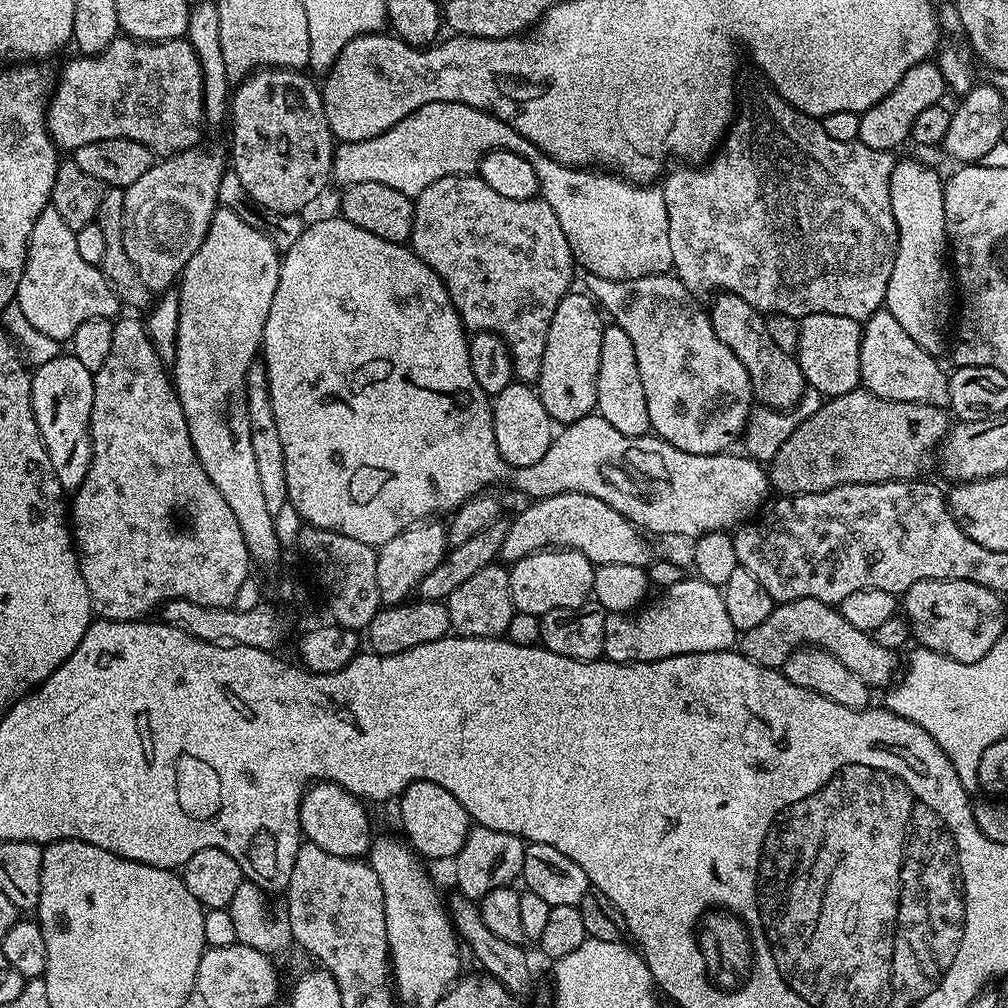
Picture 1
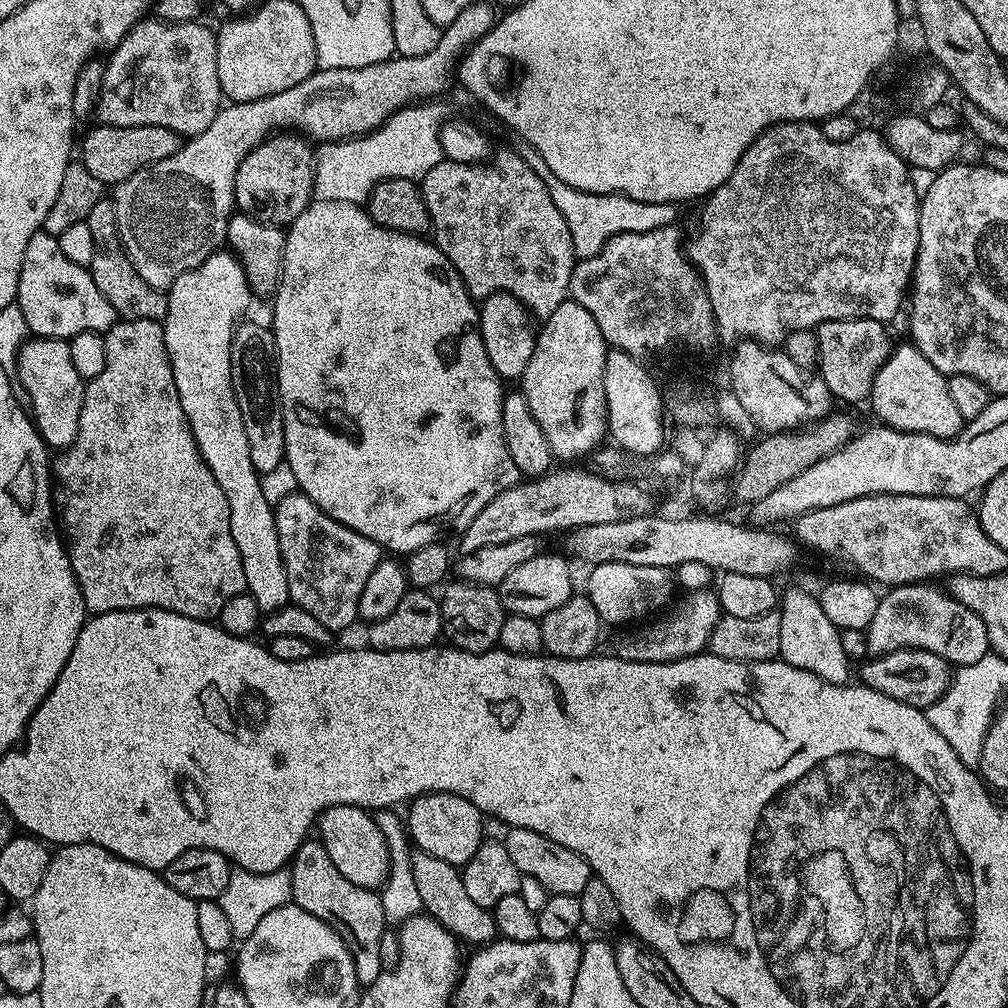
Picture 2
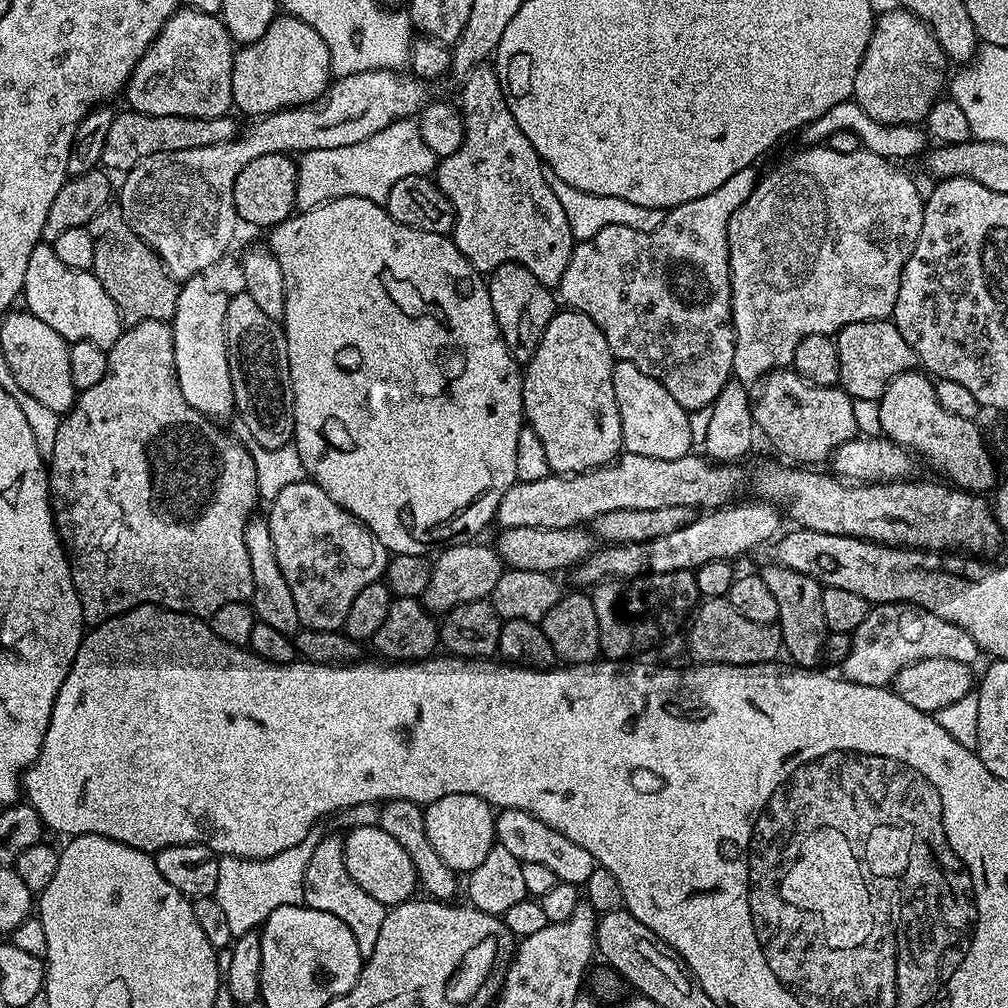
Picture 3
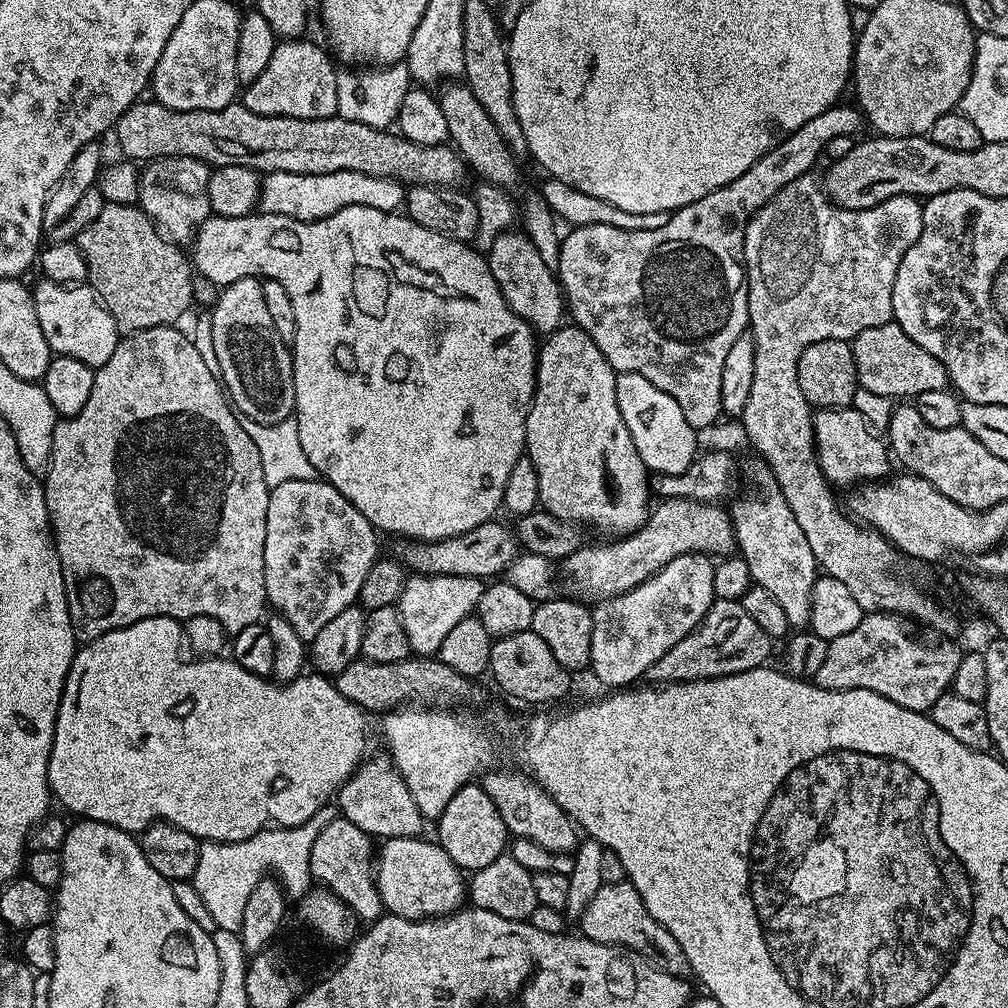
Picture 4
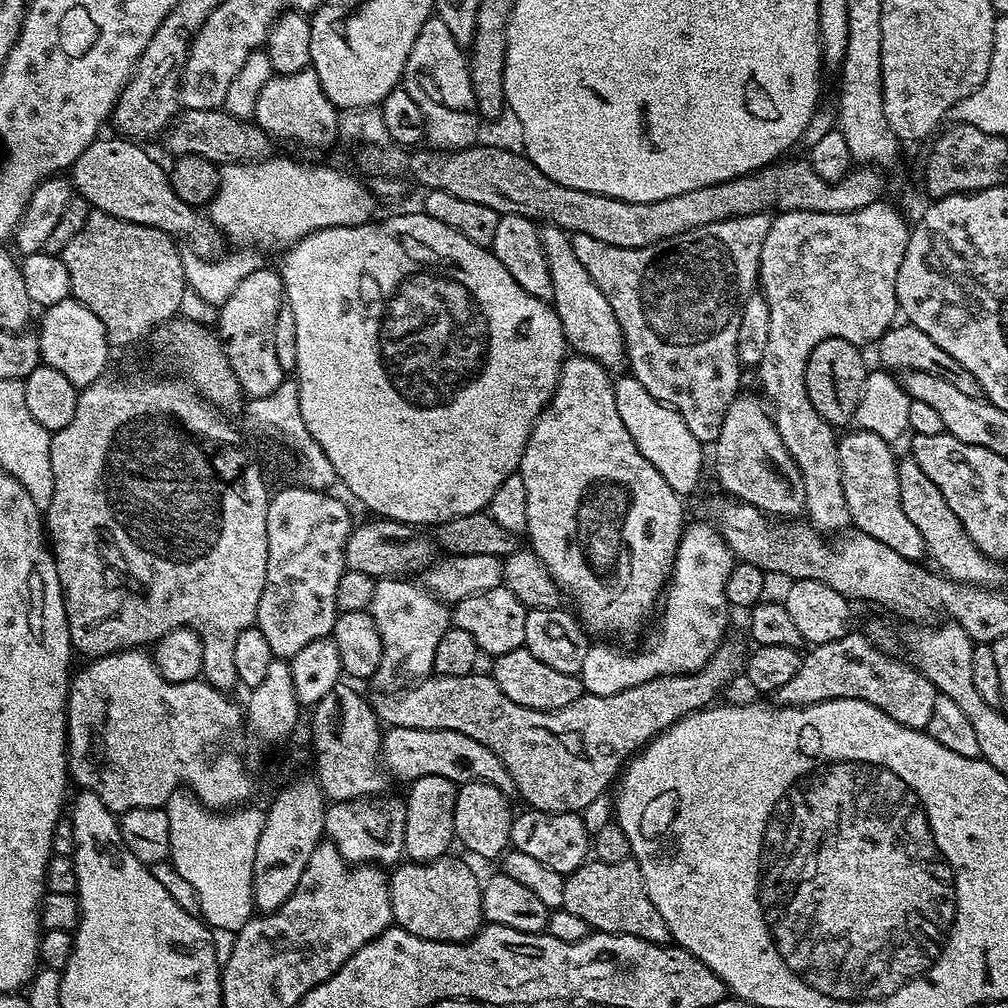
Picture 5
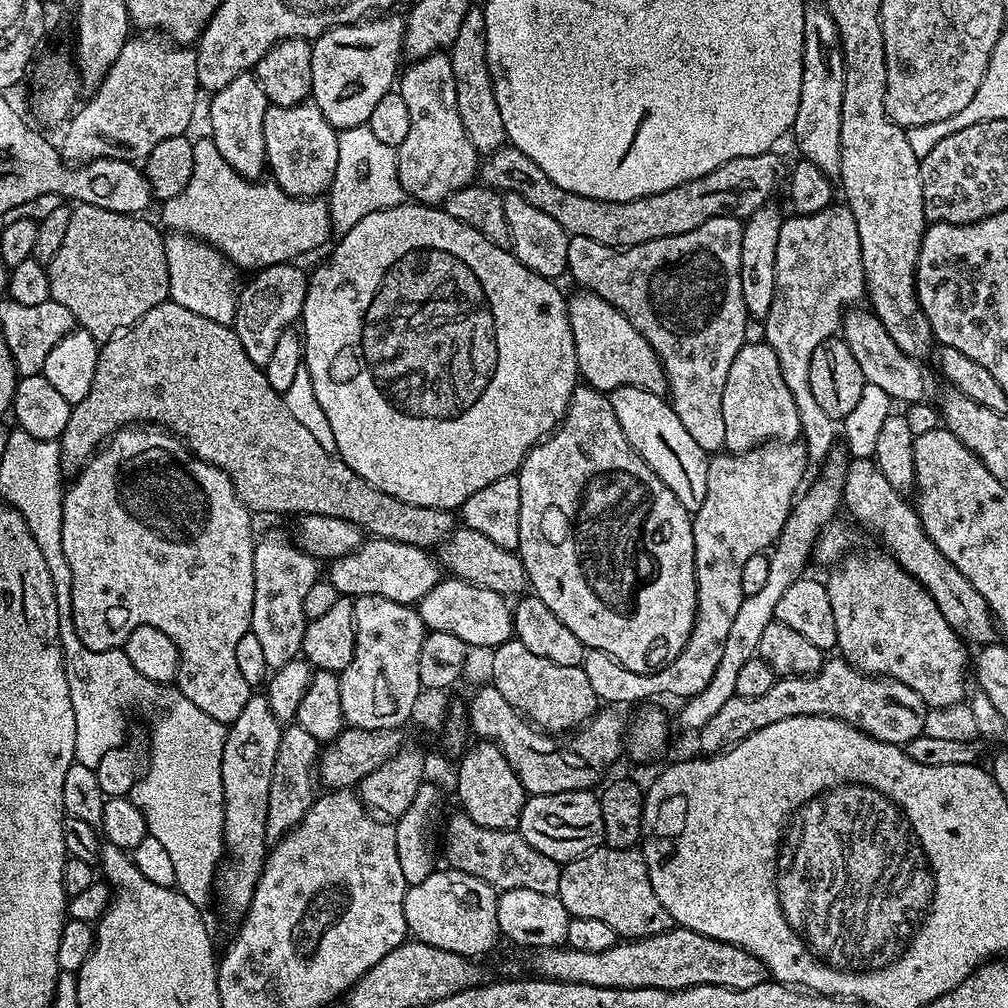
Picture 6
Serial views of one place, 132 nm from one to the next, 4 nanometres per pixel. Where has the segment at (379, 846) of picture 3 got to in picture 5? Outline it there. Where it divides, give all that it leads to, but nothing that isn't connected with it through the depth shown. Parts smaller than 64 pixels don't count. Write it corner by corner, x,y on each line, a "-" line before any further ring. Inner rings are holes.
449,854
429,864
404,862
391,873
388,893
392,903
392,918
399,927
410,934
427,940
437,940
447,944
460,944
471,940
482,927
481,877
472,873
472,868
464,860
455,860

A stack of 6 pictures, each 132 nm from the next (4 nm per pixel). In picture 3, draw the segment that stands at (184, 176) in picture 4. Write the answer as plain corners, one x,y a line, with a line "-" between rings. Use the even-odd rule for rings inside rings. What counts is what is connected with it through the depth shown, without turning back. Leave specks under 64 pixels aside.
379,68
378,70
370,70
369,72
355,72
349,76
342,76
333,79
328,85
328,91
324,95
312,101
311,104
300,104
297,108
283,108
277,112
272,112
268,116
261,116
253,119
248,129
241,131
230,142
222,142
218,146
198,146
198,150
170,150
162,154
150,154
150,158
142,158
142,162
138,162
123,177
124,185
118,188
118,203
122,214
126,218
126,222
130,226
130,230
134,230
134,234
138,234
138,238
142,238
142,242
146,242
156,251
156,257
164,264
164,268
177,282
191,280
193,276
199,276
207,273
207,268
212,268
224,256
224,251
232,244
232,239
236,236
236,224
238,225
238,217
236,215
236,207
234,206
234,178
238,178
238,174
242,174
242,166
246,166
246,162
254,162
254,158
262,158
262,154
274,154
282,152
285,154
299,154
309,152
310,150
330,150
334,146
354,146
354,142
366,142
366,138
370,138
374,134
378,134
378,130
386,130
386,126
390,126
396,120
406,120
415,117
420,109
428,103
430,93
428,93
429,85
424,80
417,78
411,74
405,76
396,70
387,68

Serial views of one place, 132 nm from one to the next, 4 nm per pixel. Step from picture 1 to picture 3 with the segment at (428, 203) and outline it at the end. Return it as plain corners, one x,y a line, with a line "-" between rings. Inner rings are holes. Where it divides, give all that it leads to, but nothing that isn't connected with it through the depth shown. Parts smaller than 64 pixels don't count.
479,63
461,84
458,107
464,118
464,141
434,169
437,186
456,211
450,238
481,274
491,274
503,264
521,264
538,282
555,289
570,262
574,241
566,210
544,177
546,165
514,122
491,63

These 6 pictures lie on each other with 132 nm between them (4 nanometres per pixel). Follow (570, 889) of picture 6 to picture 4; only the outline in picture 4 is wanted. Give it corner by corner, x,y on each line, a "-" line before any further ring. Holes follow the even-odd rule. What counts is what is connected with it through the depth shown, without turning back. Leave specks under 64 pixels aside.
630,883
603,884
590,898
590,906
578,917
579,931
588,939
603,944
613,944
634,950
642,954
656,967
666,970
666,974
687,977
692,971
686,954
682,954
682,946
674,942
674,934
659,924
646,910
646,902
642,902
642,894
634,890

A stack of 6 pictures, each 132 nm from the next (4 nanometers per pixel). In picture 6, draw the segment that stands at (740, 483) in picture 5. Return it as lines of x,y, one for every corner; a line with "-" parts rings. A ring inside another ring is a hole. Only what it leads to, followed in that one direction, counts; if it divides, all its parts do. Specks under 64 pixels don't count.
746,342
740,347
734,358
734,366
730,366
730,374
726,378
726,390
722,390
722,419
726,422
724,448
732,454
748,452
759,444
767,444
774,440
792,442
800,436
798,408
794,406
794,394
790,394
790,389
782,379
778,356
768,343
759,343

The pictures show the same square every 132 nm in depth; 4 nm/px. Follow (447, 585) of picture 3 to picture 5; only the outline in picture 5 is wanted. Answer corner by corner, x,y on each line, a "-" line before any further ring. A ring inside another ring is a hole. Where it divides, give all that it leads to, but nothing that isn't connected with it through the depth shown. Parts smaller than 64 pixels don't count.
408,578
377,579
374,596
370,598
370,606
366,610
372,616
374,626
378,626
378,634
382,638
382,662
374,677
374,684
377,684
380,690
399,690
433,675
434,650
438,648
438,638
442,638
442,634
446,634
450,626
449,605
437,600
427,587
419,583
411,584
412,582

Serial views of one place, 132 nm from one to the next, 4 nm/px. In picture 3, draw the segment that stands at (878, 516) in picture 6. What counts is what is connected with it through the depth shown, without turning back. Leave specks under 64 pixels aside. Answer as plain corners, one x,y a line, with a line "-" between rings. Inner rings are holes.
777,370
771,372
769,376
765,376
762,383
759,385
758,391
760,393
755,393
754,396
754,403
751,405
752,410
752,418
757,429
760,428
764,431
764,436
766,439
769,440
770,443
773,444
774,447
777,448
778,451
781,452
782,455
785,456
785,461
791,462
793,465
796,466
820,466
820,464
829,459
832,453
836,451
836,449
842,447
846,442
850,442
851,440
857,439
858,431
856,428
855,420
854,420
854,406
852,405
852,397
847,396
845,394
843,388
837,386
835,388
827,388
826,386
818,386
817,384
809,384
802,379
795,370

